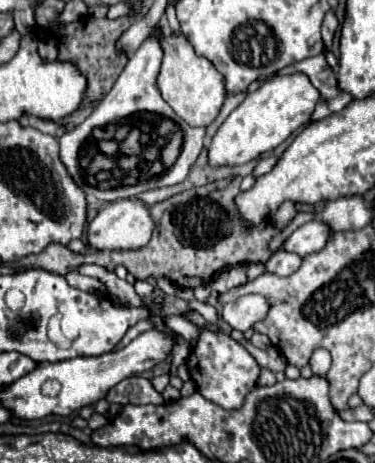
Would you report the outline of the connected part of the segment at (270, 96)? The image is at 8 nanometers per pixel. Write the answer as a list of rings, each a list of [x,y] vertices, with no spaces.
[[[301,72],[267,80],[261,88],[249,92],[249,96],[219,126],[211,138],[211,144],[207,146],[209,166],[241,166],[249,160],[259,158],[263,152],[271,152],[283,144],[297,128],[309,122],[309,116],[313,114],[317,102],[319,92]]]

